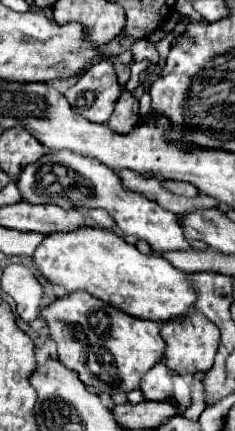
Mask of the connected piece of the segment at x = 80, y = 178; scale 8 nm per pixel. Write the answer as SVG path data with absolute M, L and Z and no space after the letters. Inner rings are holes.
M48 150L40 160L28 164L18 176L18 190L30 204L56 204L60 208L104 208L116 220L118 228L150 242L154 252L186 250L188 242L178 224L178 218L148 200L140 192L126 190L120 176L100 160L80 156L70 150Z

